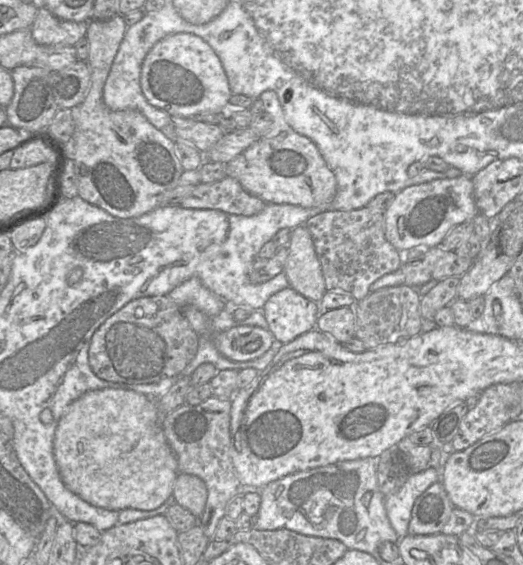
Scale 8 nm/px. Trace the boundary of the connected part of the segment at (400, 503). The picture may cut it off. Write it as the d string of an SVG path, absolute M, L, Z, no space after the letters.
M427 467L419 473L410 473L397 491L385 497L387 516L399 538L409 534L414 503L428 487L439 481L439 469L441 468Z

